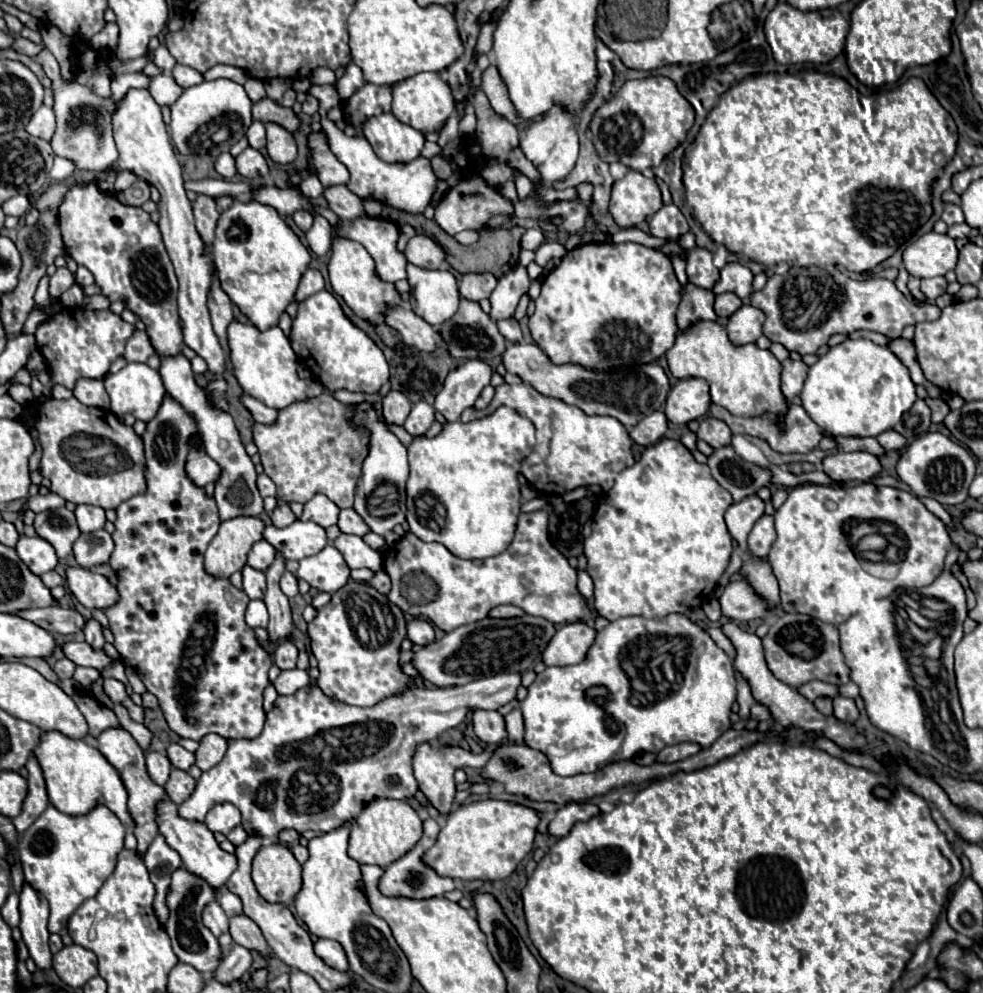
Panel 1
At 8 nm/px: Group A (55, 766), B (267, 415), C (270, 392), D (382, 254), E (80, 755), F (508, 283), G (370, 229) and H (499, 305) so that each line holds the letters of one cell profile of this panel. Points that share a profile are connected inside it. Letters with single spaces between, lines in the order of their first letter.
A E
B
C
D G
F H

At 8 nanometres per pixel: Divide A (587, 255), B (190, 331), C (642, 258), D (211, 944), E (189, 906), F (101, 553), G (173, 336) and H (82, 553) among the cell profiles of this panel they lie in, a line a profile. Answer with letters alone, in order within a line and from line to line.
A C
B
D E
F H
G

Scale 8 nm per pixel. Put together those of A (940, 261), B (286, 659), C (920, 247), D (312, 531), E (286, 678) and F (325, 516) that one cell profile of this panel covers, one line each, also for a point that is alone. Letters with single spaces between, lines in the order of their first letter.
A C
B
D
E
F

